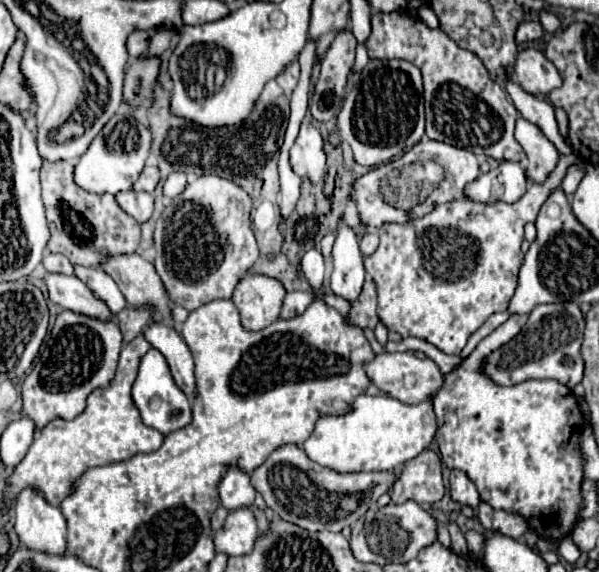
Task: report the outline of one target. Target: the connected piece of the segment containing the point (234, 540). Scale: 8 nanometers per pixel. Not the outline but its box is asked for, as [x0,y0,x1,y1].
[213,508,259,556]

